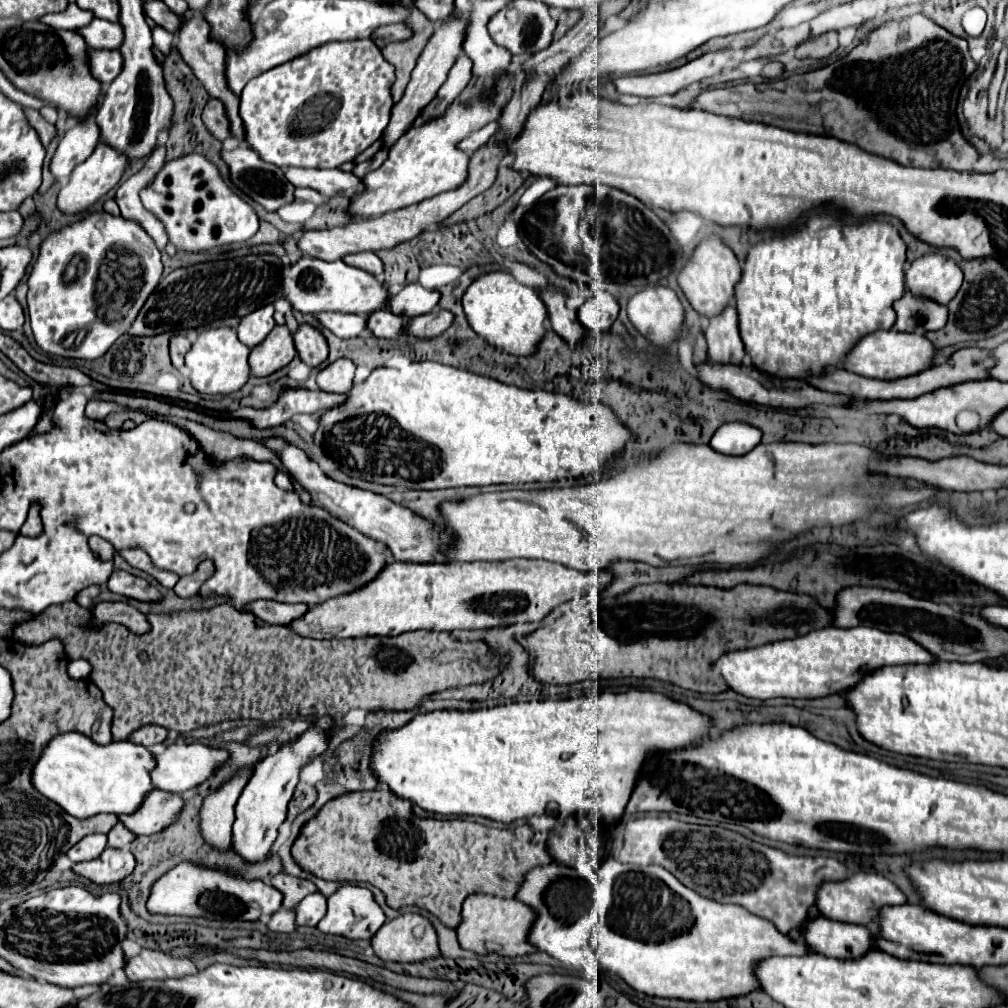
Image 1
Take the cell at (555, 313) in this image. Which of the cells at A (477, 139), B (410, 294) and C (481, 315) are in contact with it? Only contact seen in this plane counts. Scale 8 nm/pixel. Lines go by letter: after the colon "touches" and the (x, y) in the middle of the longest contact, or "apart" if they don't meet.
A: apart
B: apart
C: touches (545, 306)

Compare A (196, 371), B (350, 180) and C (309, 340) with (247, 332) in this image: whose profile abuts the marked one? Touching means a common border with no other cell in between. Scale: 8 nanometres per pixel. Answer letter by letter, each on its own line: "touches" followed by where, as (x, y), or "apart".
A: touches (241, 341)
B: apart
C: apart

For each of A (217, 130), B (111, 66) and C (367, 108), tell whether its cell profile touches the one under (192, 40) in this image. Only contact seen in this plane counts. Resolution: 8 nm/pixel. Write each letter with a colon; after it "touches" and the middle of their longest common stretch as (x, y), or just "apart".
A: touches (225, 113)
B: apart
C: touches (241, 120)

